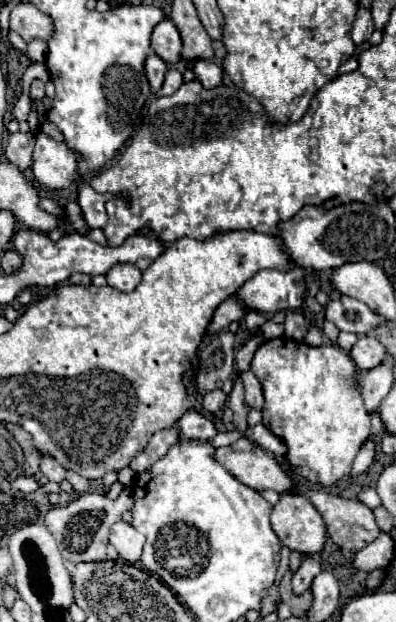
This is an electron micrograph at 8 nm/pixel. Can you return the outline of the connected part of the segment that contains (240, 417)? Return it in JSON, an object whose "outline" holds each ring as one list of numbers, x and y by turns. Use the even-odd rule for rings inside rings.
{"outline":[[240,376,234,378,234,388,228,396,228,408,234,412,234,426,236,428,242,428,242,432,248,428,246,424,246,414,248,414,248,404,244,402,244,386,242,386,242,380]]}

